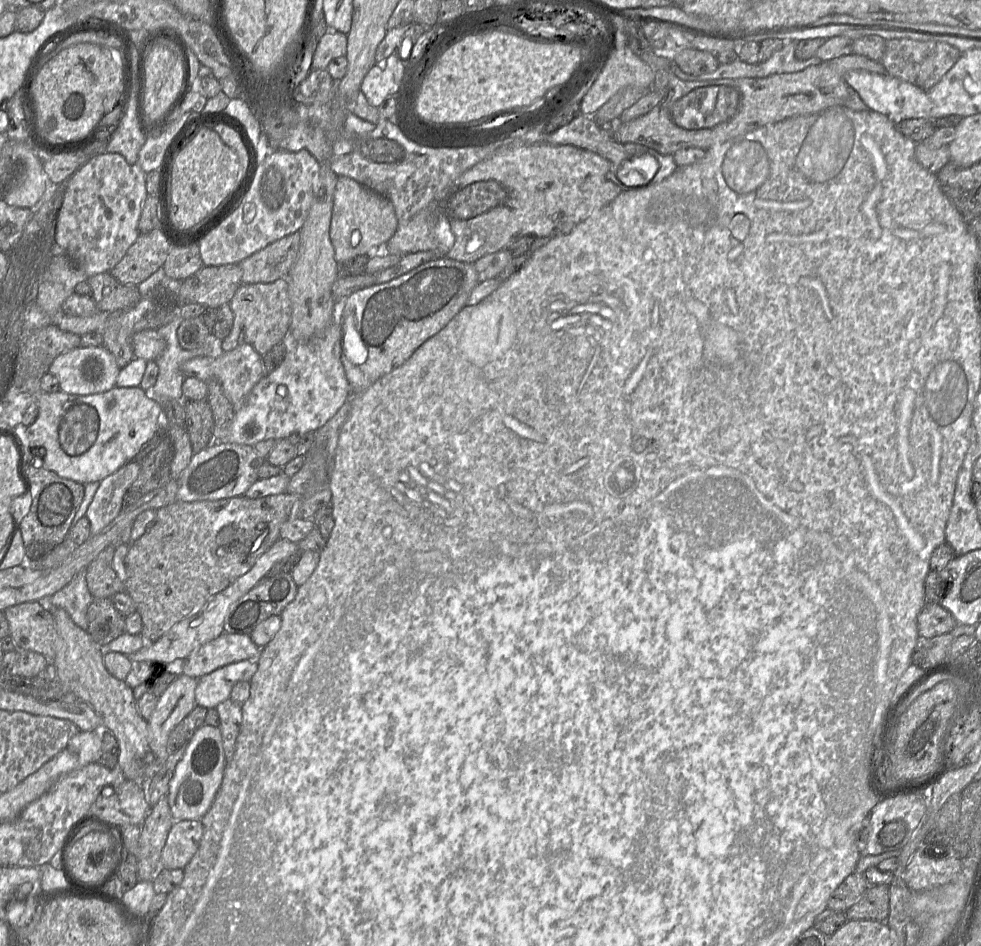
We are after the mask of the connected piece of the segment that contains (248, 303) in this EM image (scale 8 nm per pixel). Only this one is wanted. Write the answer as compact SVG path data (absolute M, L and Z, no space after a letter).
M287 278L271 283L242 284L229 303L234 313L234 324L229 335L222 341L210 335L210 348L230 351L242 344L253 347L261 356L276 344L284 341L291 323L291 303Z

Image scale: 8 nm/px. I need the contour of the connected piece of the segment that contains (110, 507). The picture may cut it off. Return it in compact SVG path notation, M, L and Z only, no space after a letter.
M131 461L100 481L99 488L86 512L90 521L91 535L99 534L120 514L124 495L140 471L141 464Z

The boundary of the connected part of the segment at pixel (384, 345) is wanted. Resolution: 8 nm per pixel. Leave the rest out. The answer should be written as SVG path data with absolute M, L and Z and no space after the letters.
M438 257L389 282L360 289L338 301L339 326L342 330L341 362L352 394L363 392L379 378L403 365L423 343L459 313L478 283L474 263Z

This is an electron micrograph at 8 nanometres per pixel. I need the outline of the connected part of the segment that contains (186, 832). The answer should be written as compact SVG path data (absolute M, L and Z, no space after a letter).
M175 820L162 848L161 866L183 869L196 853L202 836L201 820Z

